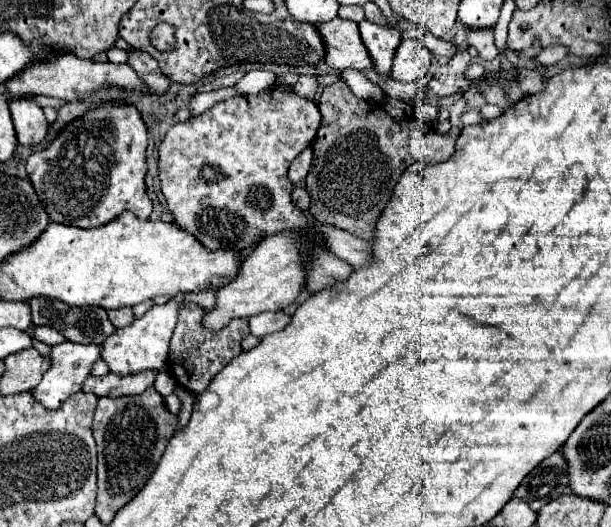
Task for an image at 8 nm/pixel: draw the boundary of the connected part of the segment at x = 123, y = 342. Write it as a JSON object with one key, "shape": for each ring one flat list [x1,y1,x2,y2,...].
{"shape":[[204,290,204,292,198,292,198,294,194,294,194,292,192,294,178,294,168,304,154,306,142,318,134,320,130,326,124,326,124,328,116,330,100,346,100,356,108,364,108,370,114,372,114,374,124,374,124,376,146,372,146,370,156,370,156,372,162,370,166,366,166,360,168,360,168,346,170,346,170,338,172,338,176,318,178,318,178,306,180,306,182,300,196,302,202,308,212,310,216,306,216,292]]}

